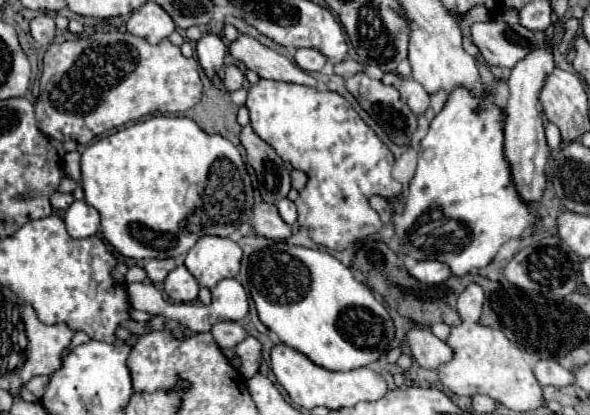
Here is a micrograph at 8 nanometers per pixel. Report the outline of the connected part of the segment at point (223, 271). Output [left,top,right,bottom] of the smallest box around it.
[184,237,242,289]

